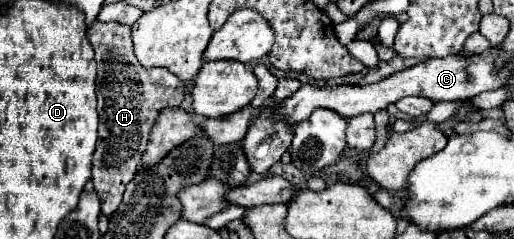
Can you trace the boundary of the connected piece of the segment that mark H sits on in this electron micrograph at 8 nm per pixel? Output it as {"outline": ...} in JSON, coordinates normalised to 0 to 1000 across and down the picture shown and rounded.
{"outline":[[[185,88],[173,105],[169,130],[173,180],[181,188],[185,213],[185,255],[189,255],[189,464],[193,464],[193,582],[189,582],[189,623],[181,640],[181,782],[193,816],[196,841],[196,900],[216,900],[224,866],[232,866],[239,799],[247,766],[263,741],[270,665],[282,632],[294,531],[309,473],[317,456],[340,456],[356,431],[360,414],[360,347],[333,314],[325,289],[278,289],[270,255],[263,247],[259,222],[259,163],[255,163],[255,113],[235,105],[235,96],[193,96]]]}

